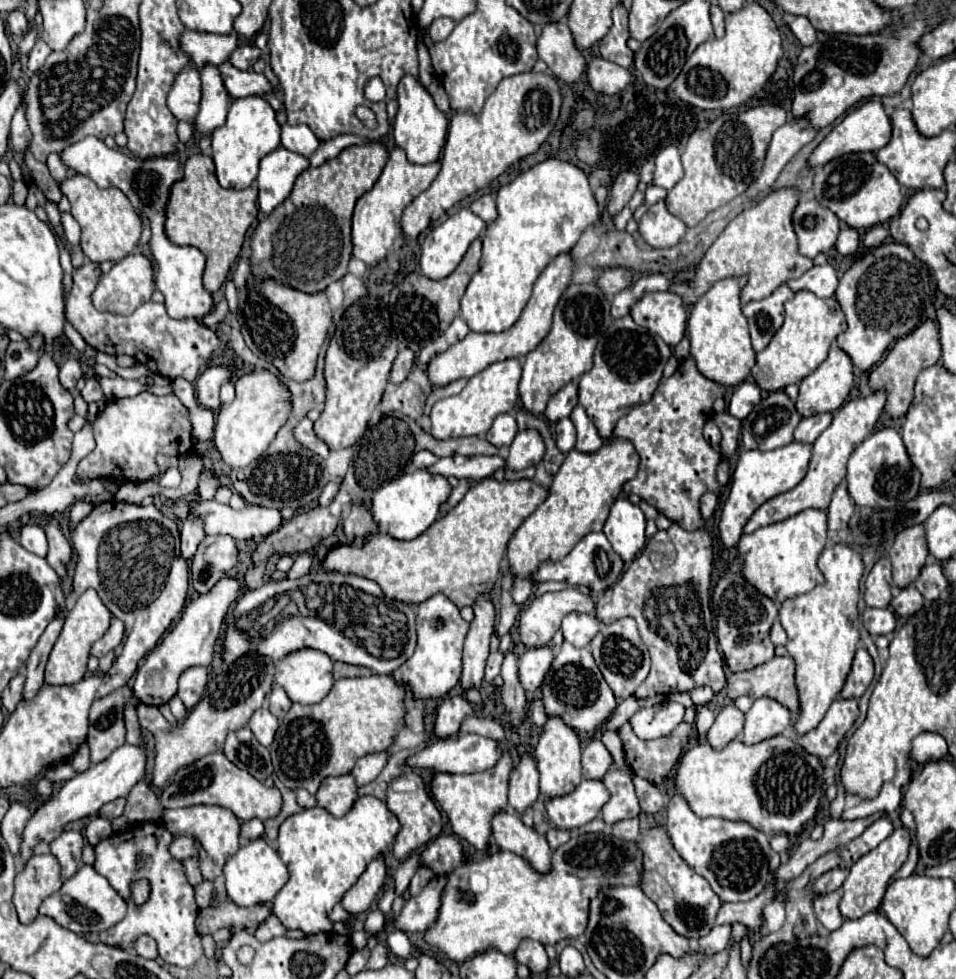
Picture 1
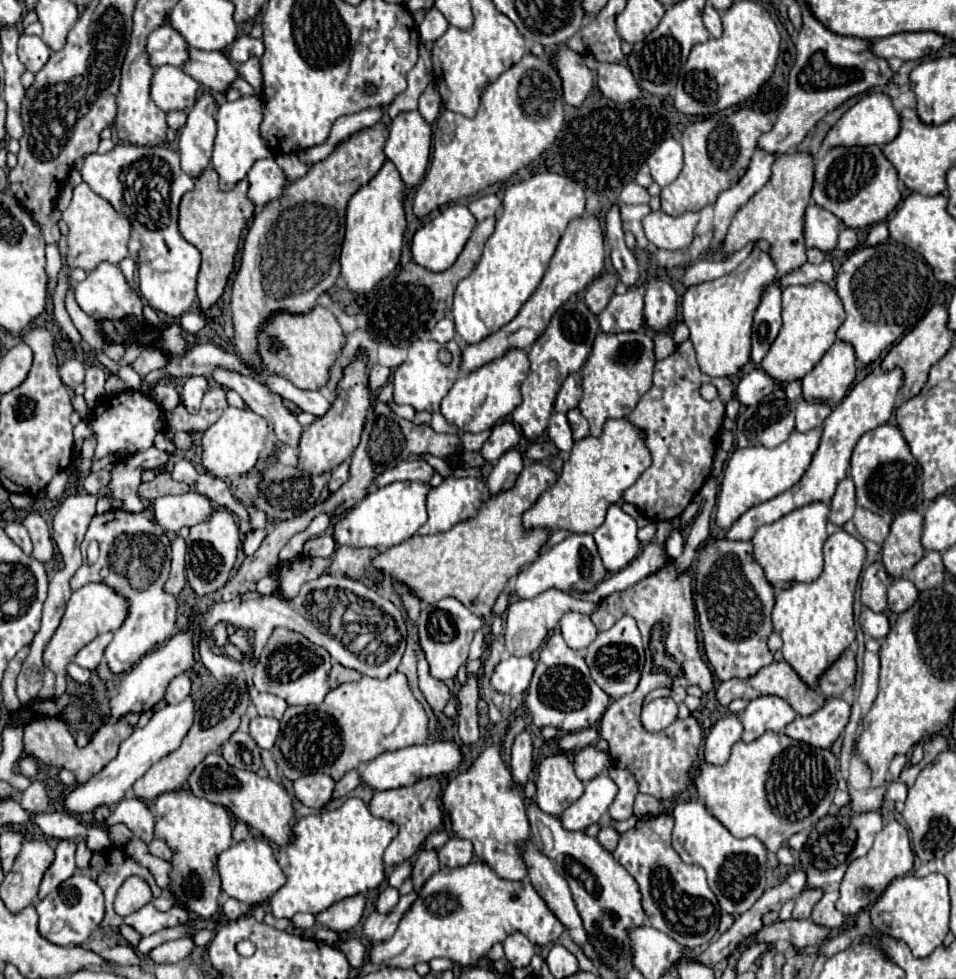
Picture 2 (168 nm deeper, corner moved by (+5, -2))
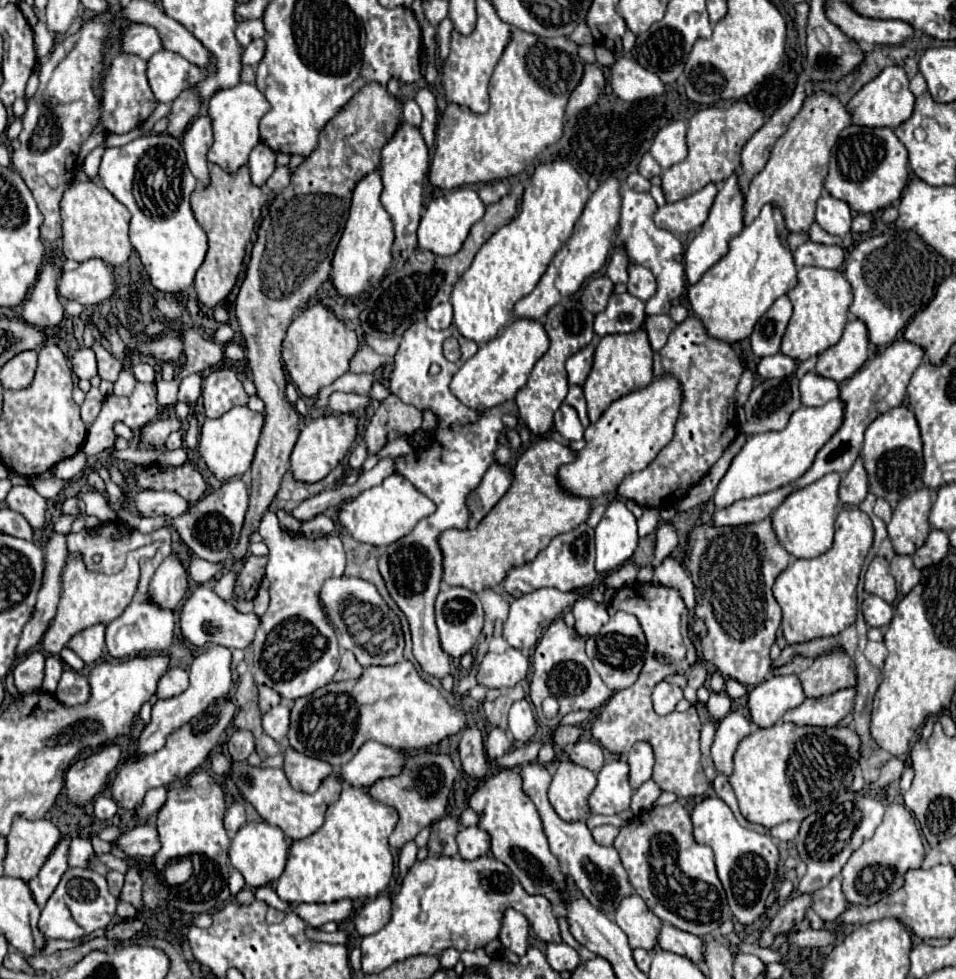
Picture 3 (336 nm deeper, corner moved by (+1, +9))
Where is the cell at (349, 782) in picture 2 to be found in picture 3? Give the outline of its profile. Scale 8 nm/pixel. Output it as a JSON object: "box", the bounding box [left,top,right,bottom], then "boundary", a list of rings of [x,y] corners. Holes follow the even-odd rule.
{"box":[211,752,343,840],"boundary":[[[221,752],[211,756],[211,768],[219,776],[231,774],[235,784],[239,786],[239,792],[253,804],[253,808],[261,814],[261,818],[265,822],[273,822],[275,826],[279,826],[285,832],[285,836],[289,836],[291,840],[303,840],[309,834],[313,834],[315,830],[319,830],[323,824],[327,806],[339,798],[341,788],[343,788],[343,784],[337,784],[337,780],[333,780],[333,774],[331,774],[321,782],[317,792],[313,792],[313,794],[297,792],[291,788],[283,770],[279,770],[279,768],[255,768],[255,766],[249,766],[247,762],[233,762]]]}

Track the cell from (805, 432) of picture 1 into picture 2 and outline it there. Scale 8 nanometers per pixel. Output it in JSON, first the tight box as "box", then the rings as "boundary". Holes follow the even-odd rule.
{"box":[795,401,831,433],"boundary":[[[801,401],[797,405],[797,425],[795,425],[795,431],[799,433],[807,433],[815,427],[821,427],[825,417],[831,413],[831,409],[827,405],[821,405],[821,403],[805,403]]]}

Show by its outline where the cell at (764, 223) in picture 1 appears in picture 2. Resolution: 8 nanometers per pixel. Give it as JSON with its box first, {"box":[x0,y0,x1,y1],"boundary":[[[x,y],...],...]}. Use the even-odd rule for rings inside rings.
{"box":[719,153,813,279],"boundary":[[[805,153],[781,155],[773,165],[773,175],[769,183],[757,195],[753,195],[753,199],[749,199],[749,203],[741,207],[733,217],[719,251],[725,257],[729,257],[739,249],[743,249],[749,241],[763,239],[769,241],[767,253],[777,267],[775,279],[781,279],[783,275],[799,269],[807,261],[801,223],[803,223],[805,207],[811,201],[811,187],[813,187],[813,159]]]}

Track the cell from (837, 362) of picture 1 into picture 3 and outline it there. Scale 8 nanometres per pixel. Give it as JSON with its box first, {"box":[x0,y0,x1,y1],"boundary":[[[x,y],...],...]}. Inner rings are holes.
{"box":[817,318,869,382],"boundary":[[[851,318],[843,330],[841,340],[827,348],[817,360],[817,374],[843,382],[853,376],[869,358],[869,332],[867,326]]]}

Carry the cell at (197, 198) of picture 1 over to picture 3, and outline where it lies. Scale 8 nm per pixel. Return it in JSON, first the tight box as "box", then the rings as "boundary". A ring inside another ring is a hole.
{"box":[191,166,267,308],"boundary":[[[211,166],[209,188],[197,188],[193,192],[191,196],[193,214],[209,238],[209,250],[201,268],[195,274],[193,286],[195,286],[199,302],[205,304],[207,308],[215,308],[233,290],[243,266],[245,248],[251,240],[251,234],[257,226],[257,220],[261,216],[261,208],[265,202],[267,202],[267,194],[263,188],[251,182],[247,166],[239,168],[237,174],[233,176],[223,172],[219,166]]]}

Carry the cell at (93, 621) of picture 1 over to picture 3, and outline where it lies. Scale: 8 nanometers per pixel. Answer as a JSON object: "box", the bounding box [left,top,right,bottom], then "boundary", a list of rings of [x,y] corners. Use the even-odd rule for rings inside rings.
{"box":[43,554,139,654],"boundary":[[[69,554],[61,574],[61,600],[57,606],[57,614],[51,620],[49,630],[43,636],[43,648],[49,654],[59,654],[61,648],[75,636],[77,632],[93,626],[93,624],[109,624],[131,604],[139,582],[139,569],[117,574],[89,572],[83,558],[79,554]]]}

